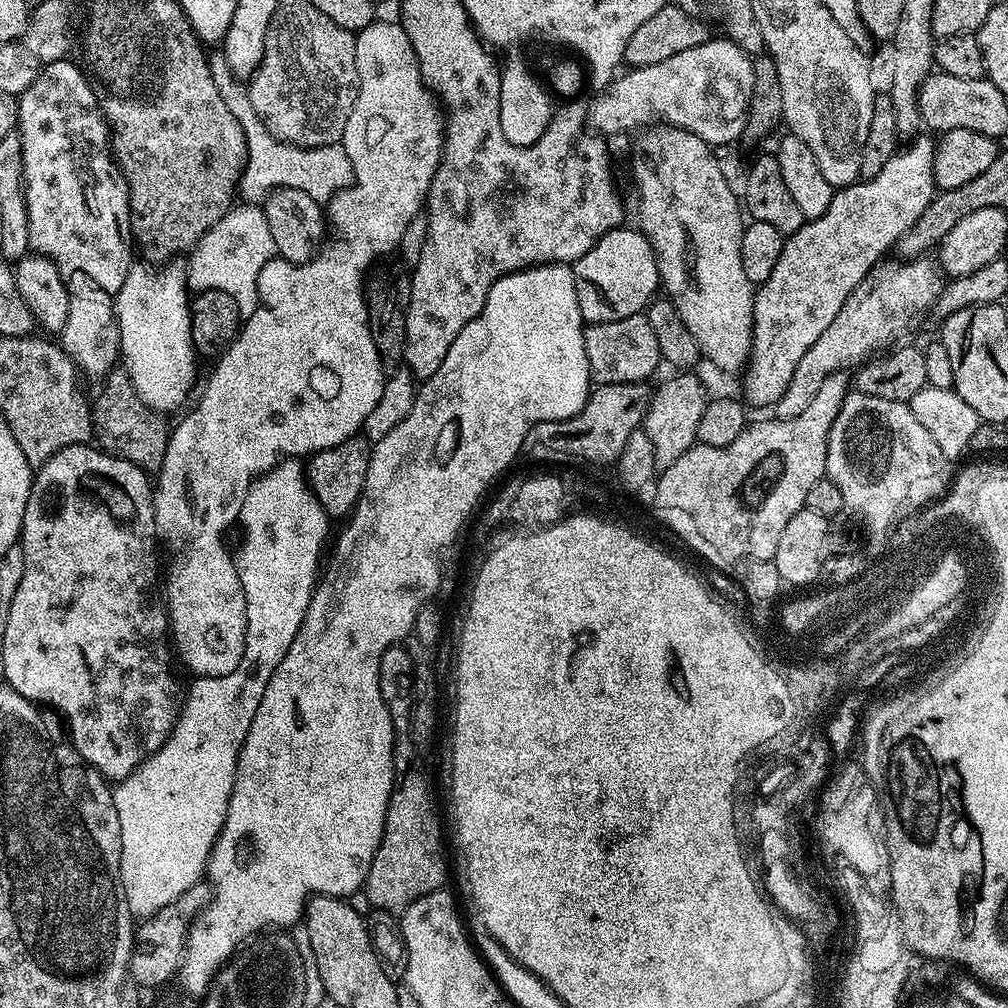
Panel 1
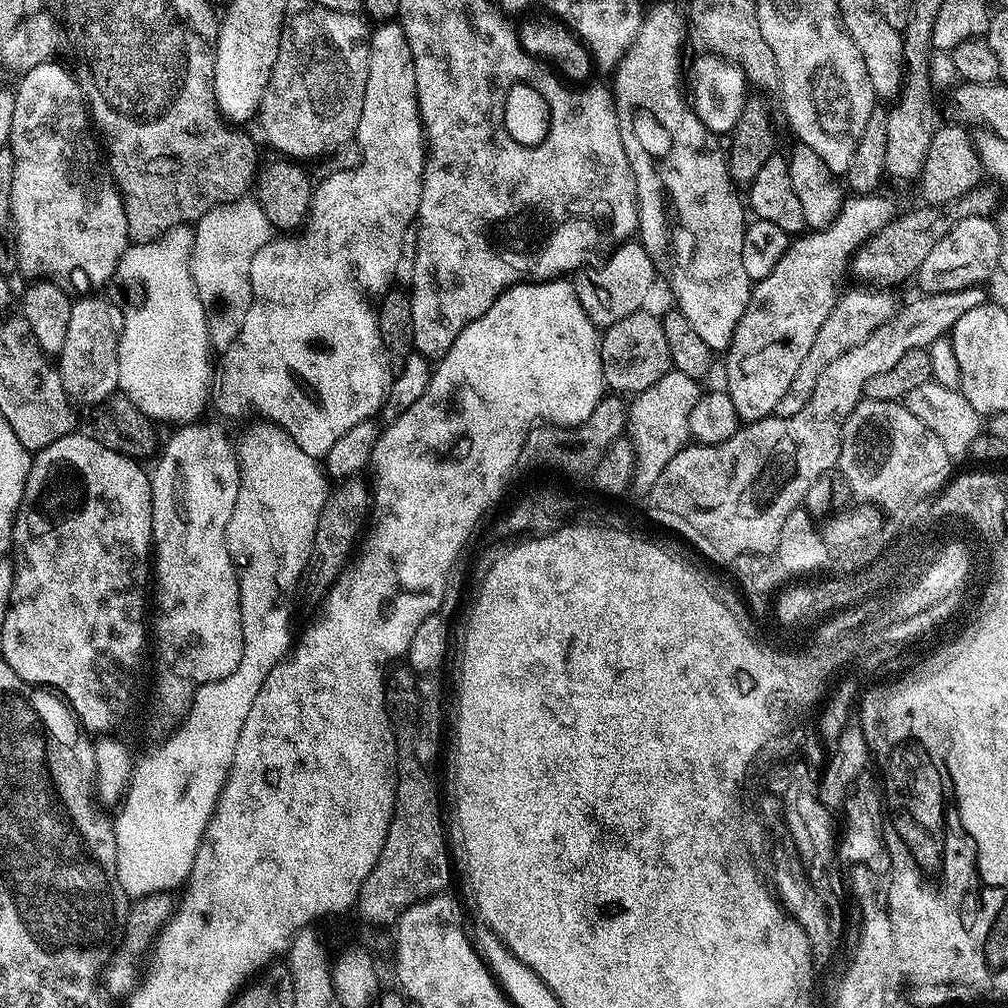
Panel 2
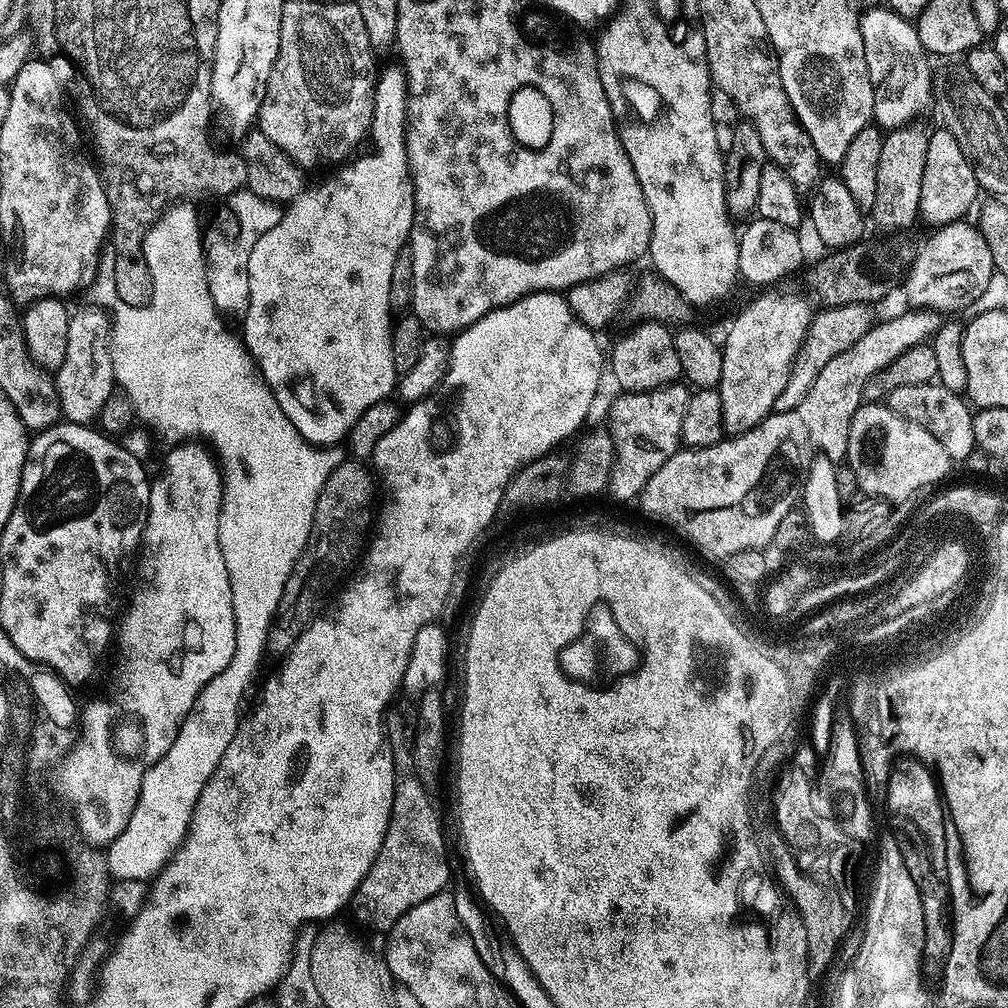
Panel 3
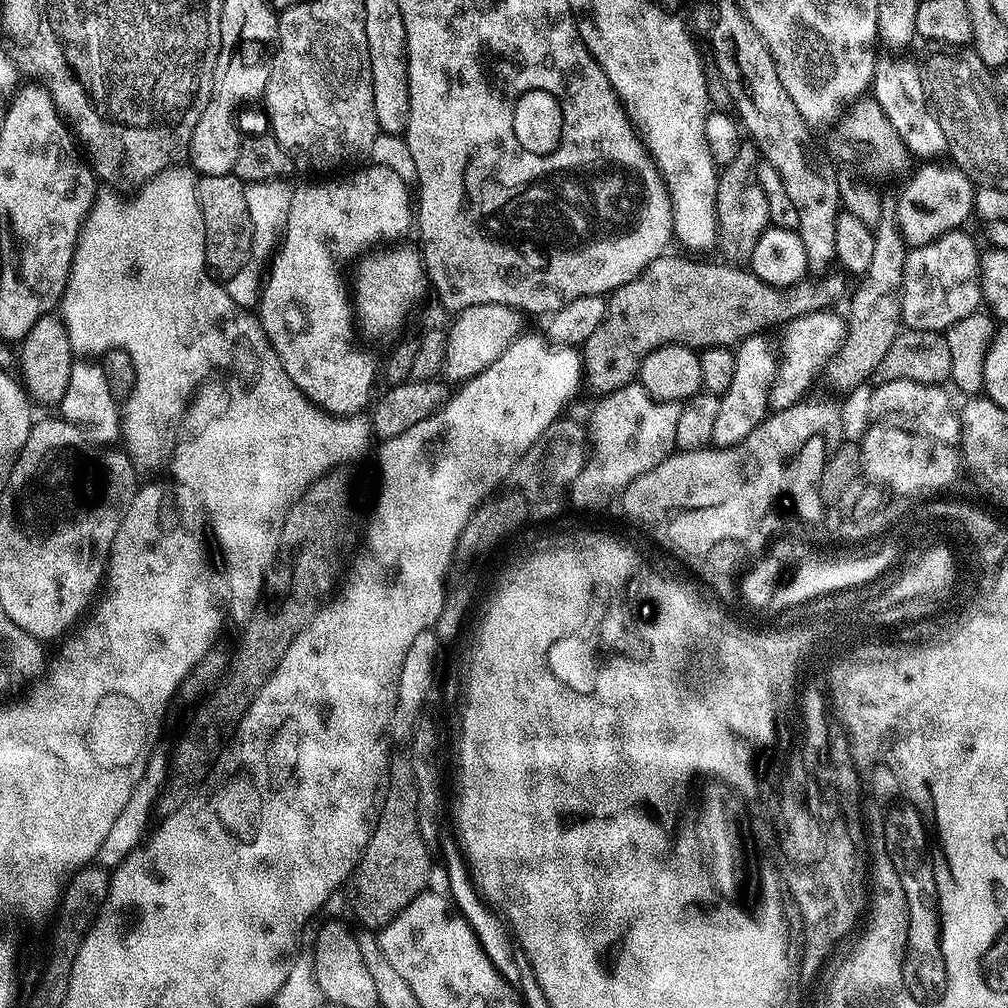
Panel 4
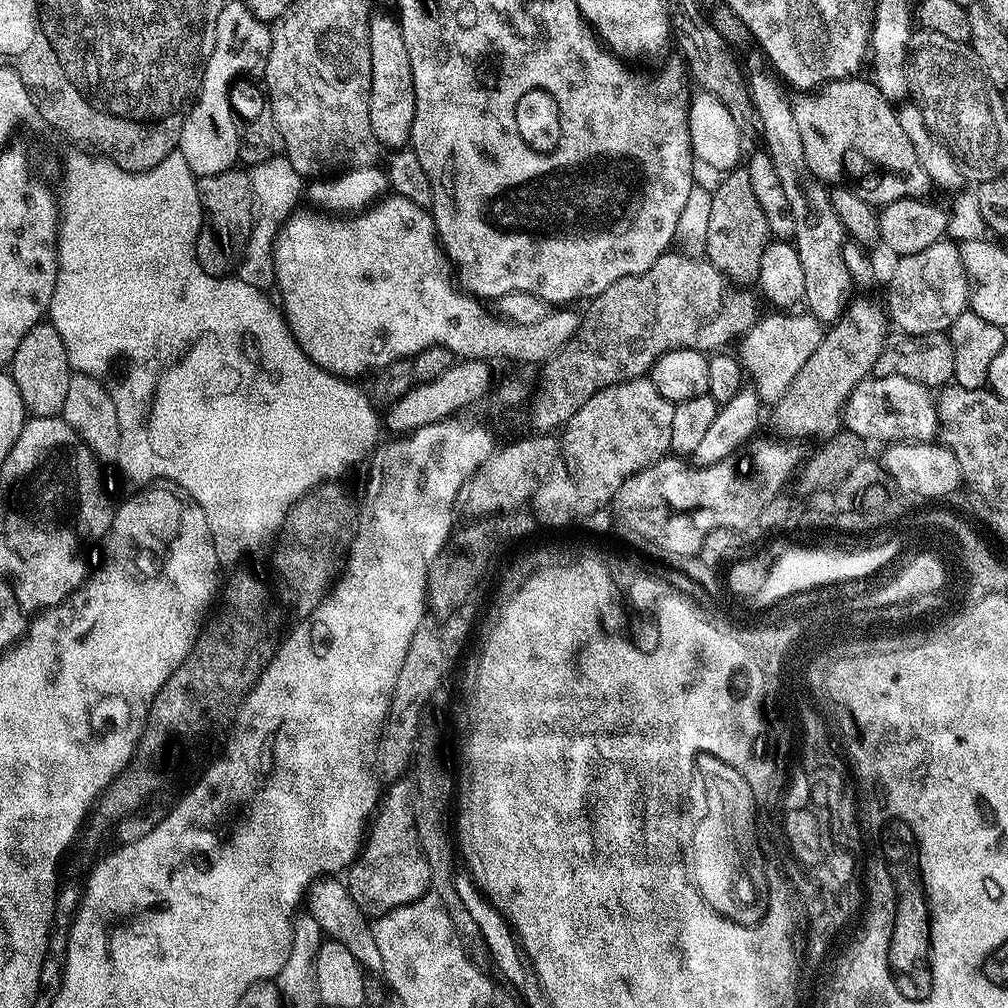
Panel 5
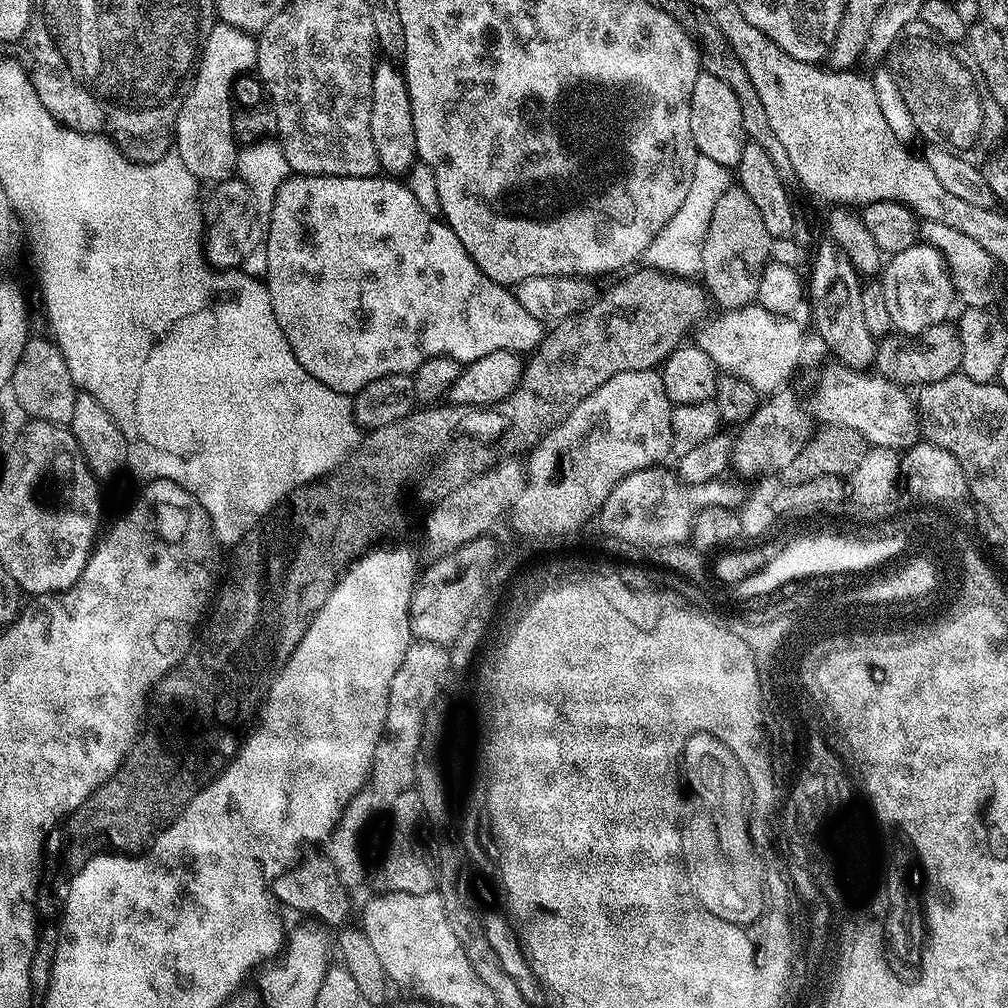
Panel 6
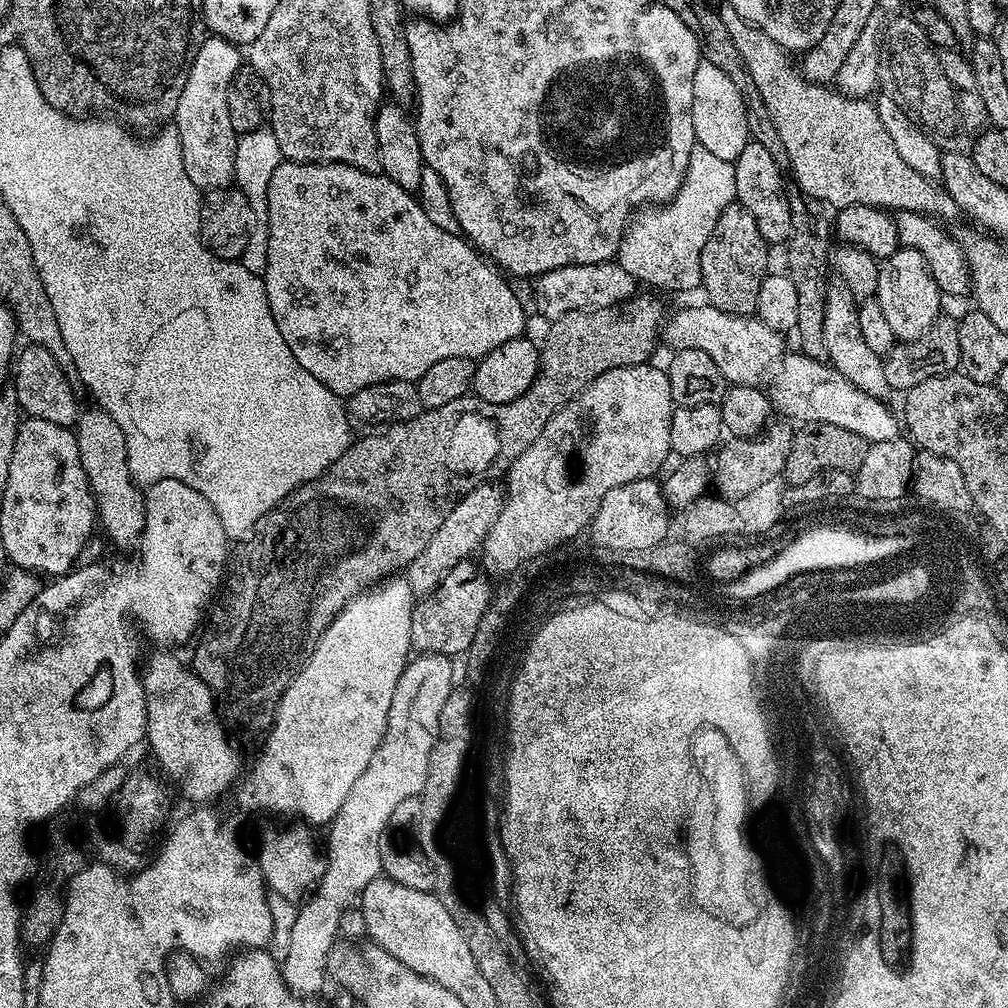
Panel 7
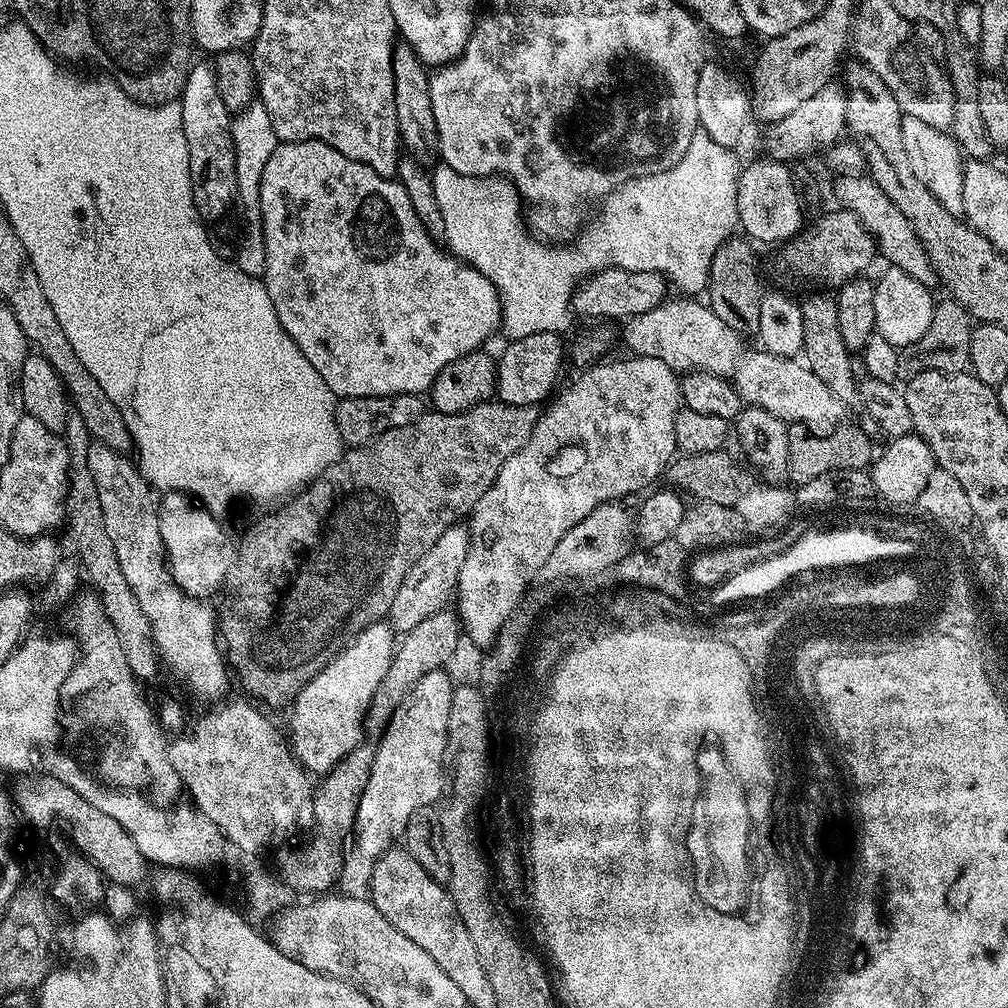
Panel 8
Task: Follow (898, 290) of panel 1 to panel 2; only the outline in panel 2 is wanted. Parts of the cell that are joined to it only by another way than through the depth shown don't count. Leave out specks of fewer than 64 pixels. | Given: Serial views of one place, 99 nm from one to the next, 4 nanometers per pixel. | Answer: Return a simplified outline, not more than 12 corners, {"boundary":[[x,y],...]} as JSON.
{"boundary":[[856,286],[822,322],[775,415],[810,402],[818,374],[892,317],[884,290]]}

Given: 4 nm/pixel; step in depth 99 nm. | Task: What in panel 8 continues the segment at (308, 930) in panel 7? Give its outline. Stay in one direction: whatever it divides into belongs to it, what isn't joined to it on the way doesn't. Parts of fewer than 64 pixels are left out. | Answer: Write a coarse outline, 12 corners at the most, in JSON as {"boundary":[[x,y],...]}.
{"boundary":[[426,674],[394,710],[341,852],[337,887],[373,866],[446,788],[454,685]]}

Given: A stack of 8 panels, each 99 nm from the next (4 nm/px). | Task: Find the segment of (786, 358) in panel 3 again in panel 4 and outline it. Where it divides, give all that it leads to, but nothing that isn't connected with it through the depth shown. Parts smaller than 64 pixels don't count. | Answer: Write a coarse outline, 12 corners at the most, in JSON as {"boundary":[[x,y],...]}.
{"boundary":[[765,336],[735,345],[712,444],[729,448],[769,415],[778,352]]}

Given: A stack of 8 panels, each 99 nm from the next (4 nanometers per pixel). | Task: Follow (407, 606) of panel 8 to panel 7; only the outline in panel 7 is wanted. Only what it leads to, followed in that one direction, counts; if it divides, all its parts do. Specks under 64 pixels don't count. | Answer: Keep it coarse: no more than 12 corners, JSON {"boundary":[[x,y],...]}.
{"boundary":[[480,484],[446,514],[408,564],[413,597],[429,596],[481,551],[505,493]]}

